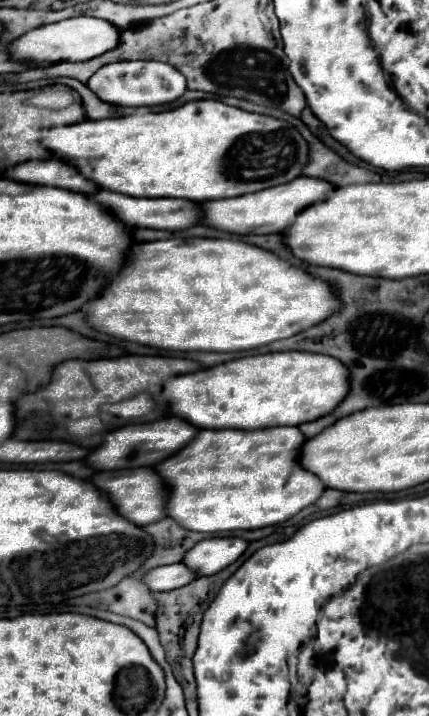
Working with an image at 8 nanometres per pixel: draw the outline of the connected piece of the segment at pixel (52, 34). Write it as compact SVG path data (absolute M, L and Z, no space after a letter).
M93 16L67 18L67 20L61 20L55 24L45 24L41 28L35 28L35 30L23 34L21 38L17 38L11 44L11 58L19 60L19 62L35 64L35 66L57 64L57 62L77 62L77 58L91 60L91 58L107 52L103 48L117 48L119 36L121 36L121 30L115 24L111 24L109 20L101 20L101 18L93 18Z

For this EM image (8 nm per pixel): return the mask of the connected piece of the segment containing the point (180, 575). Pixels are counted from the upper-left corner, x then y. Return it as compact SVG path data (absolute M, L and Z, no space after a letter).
M179 562L179 564L169 564L169 566L153 568L151 572L147 572L147 576L143 578L143 582L153 592L167 592L167 590L181 588L181 586L189 584L195 578L197 578L195 570L191 570L183 562Z

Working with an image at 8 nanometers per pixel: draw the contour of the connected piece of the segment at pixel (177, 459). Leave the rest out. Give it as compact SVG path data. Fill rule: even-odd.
M295 426L201 430L187 448L155 466L165 484L171 484L167 516L195 532L255 530L293 518L297 512L317 502L327 490L299 460L305 440L303 432Z

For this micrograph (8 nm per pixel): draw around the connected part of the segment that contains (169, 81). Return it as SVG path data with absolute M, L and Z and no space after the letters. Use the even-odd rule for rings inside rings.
M115 62L99 68L87 82L87 86L109 104L117 106L157 106L177 100L185 90L183 74L163 62Z

